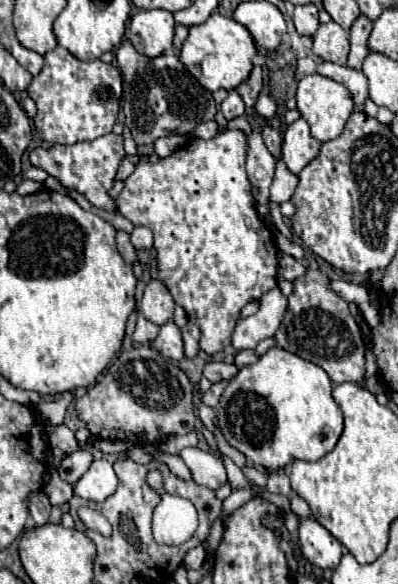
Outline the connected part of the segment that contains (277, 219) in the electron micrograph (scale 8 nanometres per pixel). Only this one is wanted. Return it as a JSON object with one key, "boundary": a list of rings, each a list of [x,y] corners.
{"boundary":[[[270,201],[268,204],[270,208],[270,212],[272,214],[272,218],[274,220],[274,224],[276,228],[281,232],[287,239],[293,241],[293,234],[290,228],[284,223],[283,216],[280,211],[280,205],[275,202]]]}

